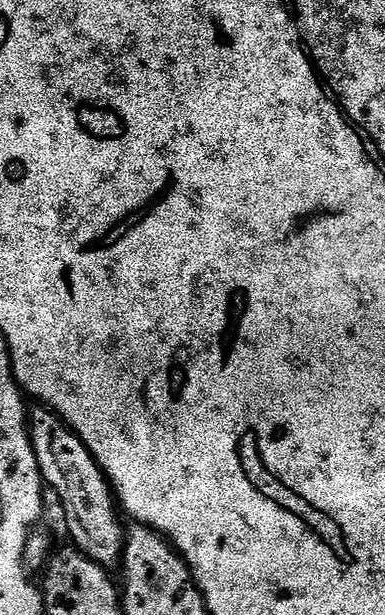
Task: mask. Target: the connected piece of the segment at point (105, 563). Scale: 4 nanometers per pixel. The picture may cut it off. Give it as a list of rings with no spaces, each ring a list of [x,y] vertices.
[[[39,408],[33,413],[31,410],[27,419],[28,434],[40,468],[40,480],[51,492],[52,489],[56,492],[56,497],[64,508],[64,525],[72,536],[71,544],[74,548],[103,569],[115,570],[115,565],[117,568],[121,564],[124,555],[126,529],[125,526],[120,526],[121,514],[112,487],[98,462],[71,427],[53,409]]]

